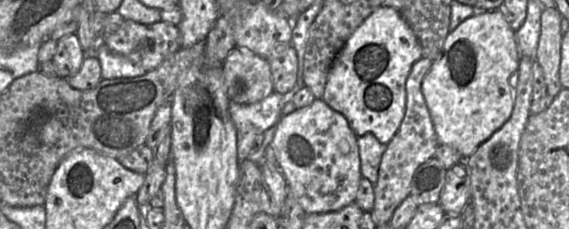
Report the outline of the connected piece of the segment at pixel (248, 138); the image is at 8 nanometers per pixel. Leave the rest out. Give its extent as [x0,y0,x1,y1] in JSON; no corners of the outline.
[229,90,294,163]

